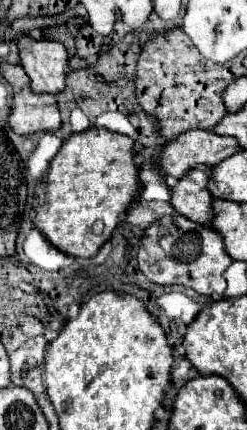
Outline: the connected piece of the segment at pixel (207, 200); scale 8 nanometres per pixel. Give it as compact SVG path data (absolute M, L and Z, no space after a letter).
M199 165L197 169L191 169L187 177L181 177L175 187L171 187L171 205L177 213L203 225L211 225L215 217L213 195L207 189L209 175L211 165Z

